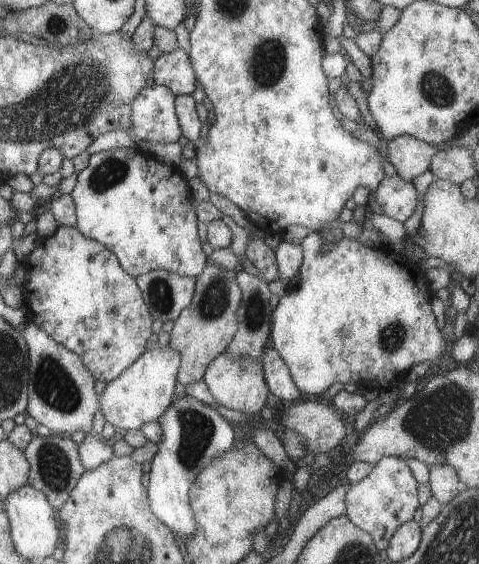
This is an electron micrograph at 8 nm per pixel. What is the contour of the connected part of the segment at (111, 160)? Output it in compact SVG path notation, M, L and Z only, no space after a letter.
M138 149L100 151L88 156L86 167L77 173L71 198L74 205L76 225L86 239L94 239L109 248L122 269L133 277L150 270L174 272L180 276L196 277L205 269L206 257L198 243L196 217L192 209L192 199L188 195L186 181L178 173L176 166L168 167Z

